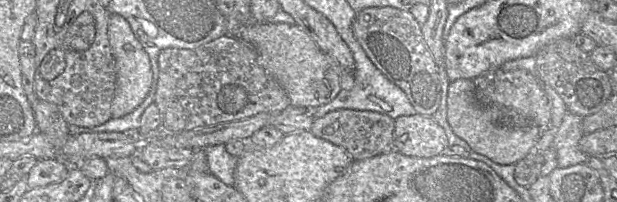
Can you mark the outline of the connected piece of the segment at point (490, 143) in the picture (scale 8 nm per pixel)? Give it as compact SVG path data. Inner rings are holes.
M459 79L449 84L447 118L453 132L467 142L472 152L500 165L516 165L540 139L543 130L533 125L499 124L496 112L497 108L487 108L476 101L474 80Z

